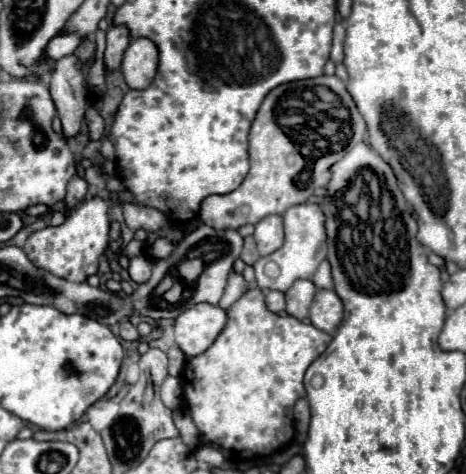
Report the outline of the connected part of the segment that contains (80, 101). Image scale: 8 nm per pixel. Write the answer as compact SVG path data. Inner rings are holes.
M74 55L56 61L50 79L50 95L56 103L56 111L62 121L62 137L64 139L76 137L86 111L86 93L84 73L80 61Z

